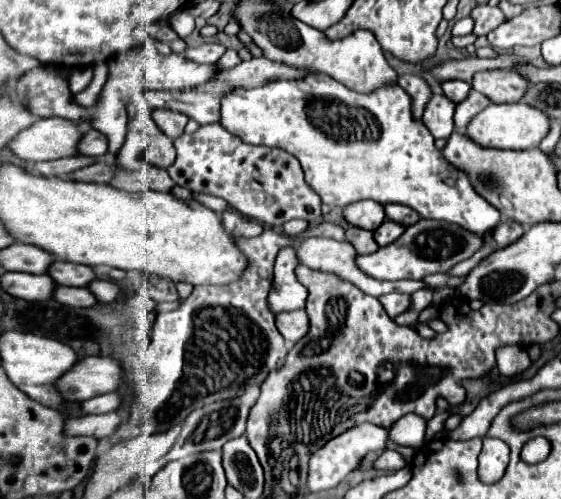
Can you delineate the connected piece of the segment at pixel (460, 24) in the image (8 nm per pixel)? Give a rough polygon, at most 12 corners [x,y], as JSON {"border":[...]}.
{"border":[[470,16],[455,23],[451,35],[471,34],[473,20]]}

